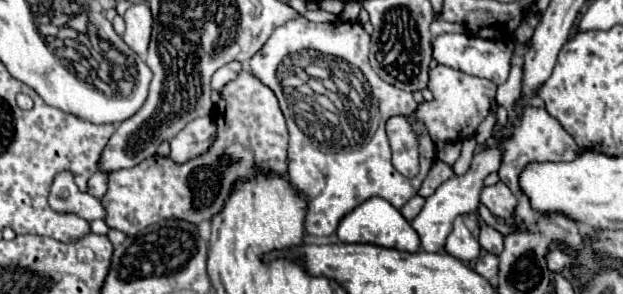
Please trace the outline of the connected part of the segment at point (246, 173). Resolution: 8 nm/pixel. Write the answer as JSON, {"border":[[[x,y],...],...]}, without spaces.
{"border":[[[242,70],[236,80],[220,90],[220,100],[214,110],[212,118],[218,126],[218,136],[206,154],[186,164],[174,164],[170,158],[156,154],[134,168],[118,170],[108,176],[108,192],[102,204],[108,210],[106,224],[110,228],[134,236],[164,218],[200,224],[222,210],[226,196],[232,192],[232,184],[240,178],[250,178],[256,166],[286,174],[286,120],[276,94],[266,84],[250,70]]]}

